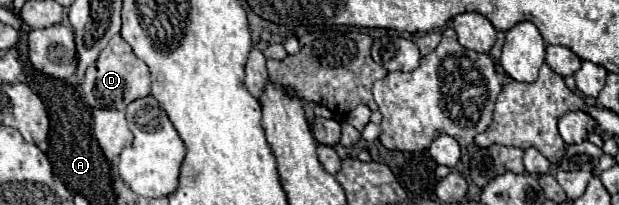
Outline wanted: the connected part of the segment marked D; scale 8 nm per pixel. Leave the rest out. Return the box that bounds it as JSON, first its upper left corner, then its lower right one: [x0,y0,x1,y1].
[82,34,150,110]

